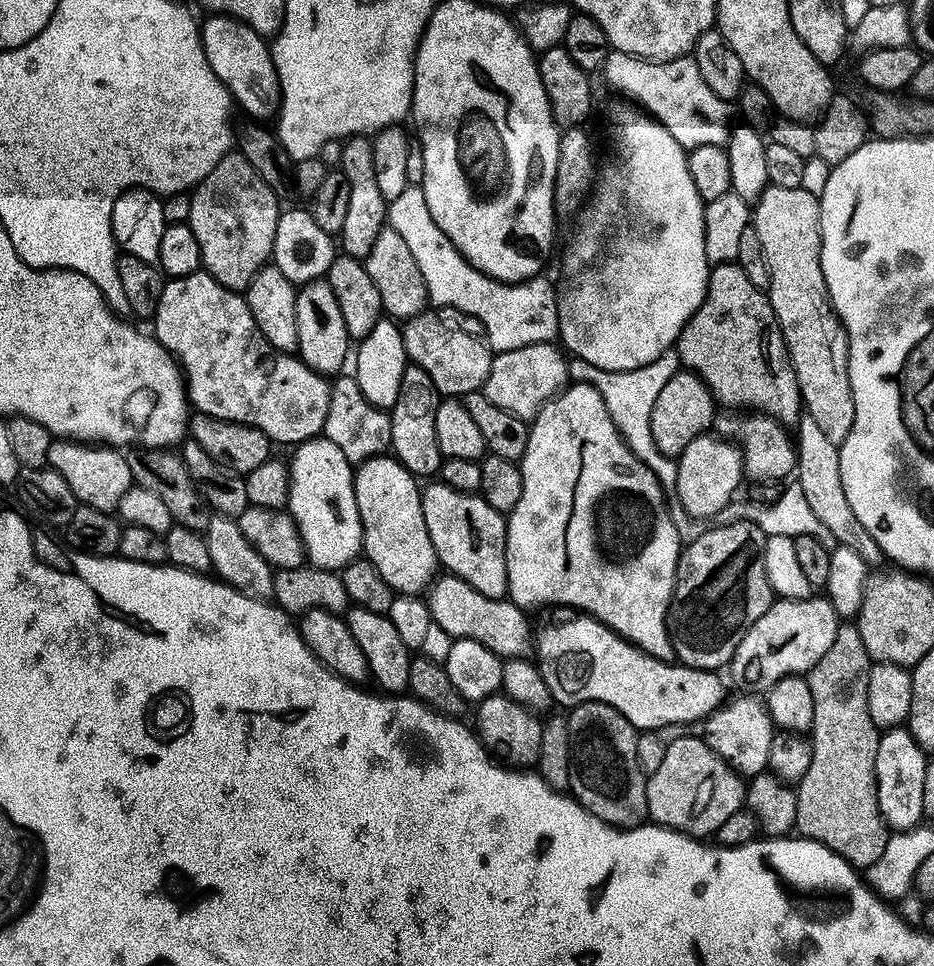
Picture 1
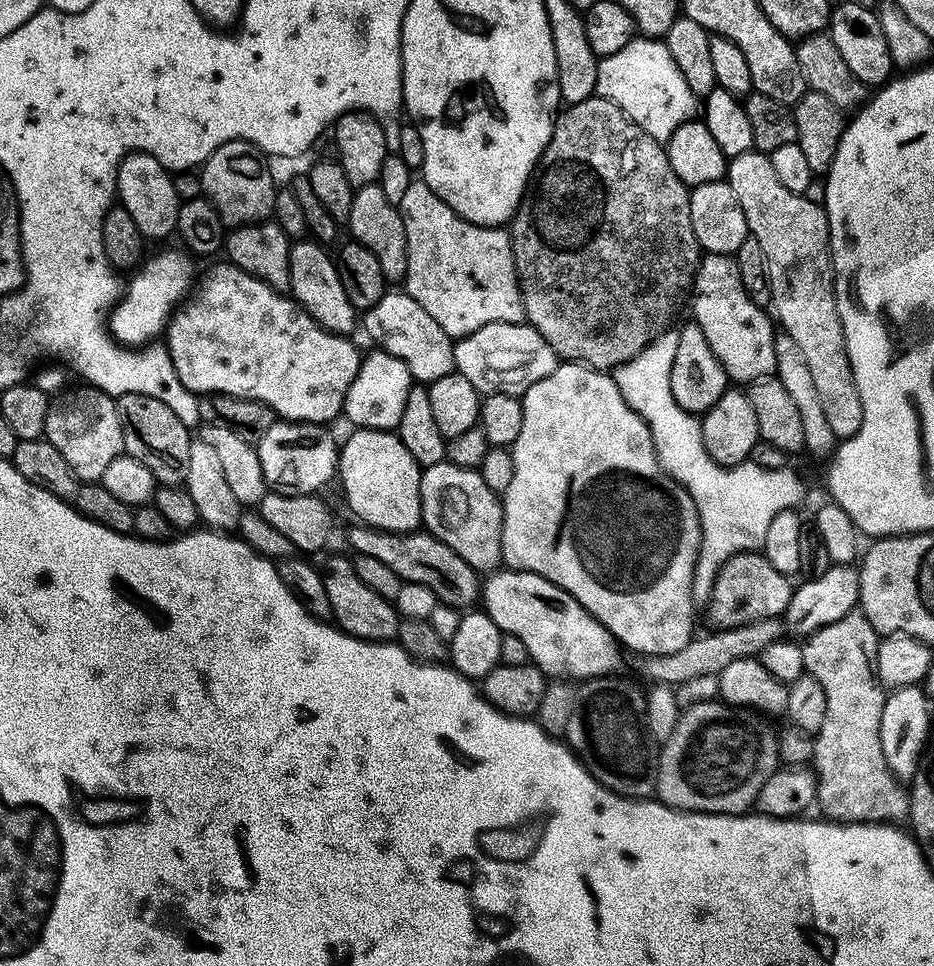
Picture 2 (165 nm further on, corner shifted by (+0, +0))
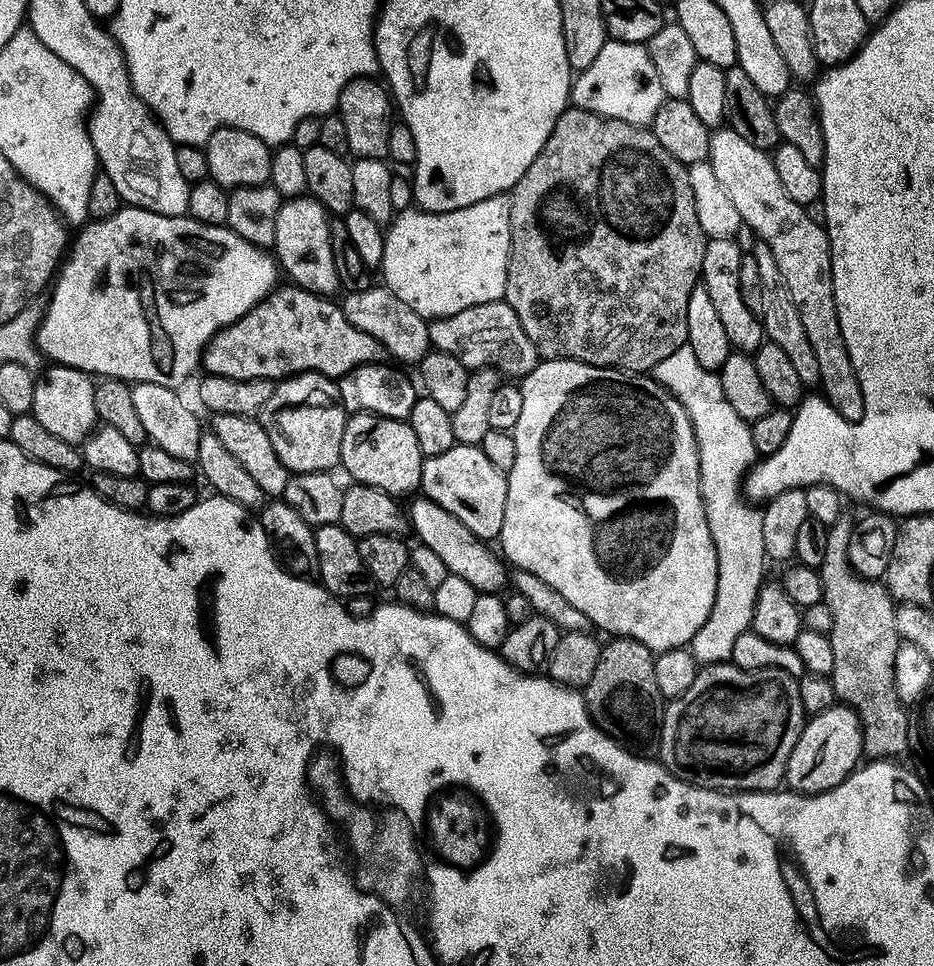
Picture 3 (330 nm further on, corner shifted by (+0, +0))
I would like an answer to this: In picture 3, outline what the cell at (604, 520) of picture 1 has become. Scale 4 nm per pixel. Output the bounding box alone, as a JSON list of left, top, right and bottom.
[498,359,718,654]

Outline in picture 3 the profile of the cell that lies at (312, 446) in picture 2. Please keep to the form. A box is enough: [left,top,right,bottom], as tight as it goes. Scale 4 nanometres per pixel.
[258,372,349,473]

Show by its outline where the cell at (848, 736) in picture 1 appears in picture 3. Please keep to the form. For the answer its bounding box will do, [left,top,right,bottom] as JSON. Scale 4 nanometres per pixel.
[819,514,910,758]

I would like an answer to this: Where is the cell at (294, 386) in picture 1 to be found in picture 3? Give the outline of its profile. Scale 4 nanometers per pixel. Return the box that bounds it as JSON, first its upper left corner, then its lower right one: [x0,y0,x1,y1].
[202,287,385,382]

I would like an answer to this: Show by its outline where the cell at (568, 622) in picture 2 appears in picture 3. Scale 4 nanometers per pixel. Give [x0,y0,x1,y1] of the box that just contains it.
[406,494,506,593]

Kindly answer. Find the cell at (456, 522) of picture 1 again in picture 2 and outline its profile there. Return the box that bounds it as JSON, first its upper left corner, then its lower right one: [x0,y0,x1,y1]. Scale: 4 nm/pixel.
[420,462,504,574]

